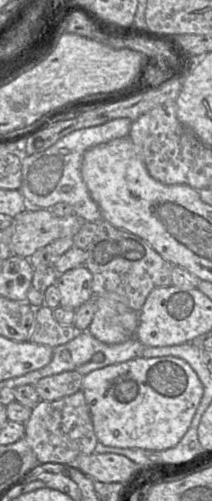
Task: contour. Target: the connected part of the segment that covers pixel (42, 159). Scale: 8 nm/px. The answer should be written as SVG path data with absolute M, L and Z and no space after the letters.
M117 118L99 126L80 129L61 138L42 152L24 155L19 191L29 207L50 209L53 205L64 202L72 206L74 214L86 222L100 222L102 216L99 207L91 198L81 176L83 155L91 147L128 136L132 122L127 118Z

